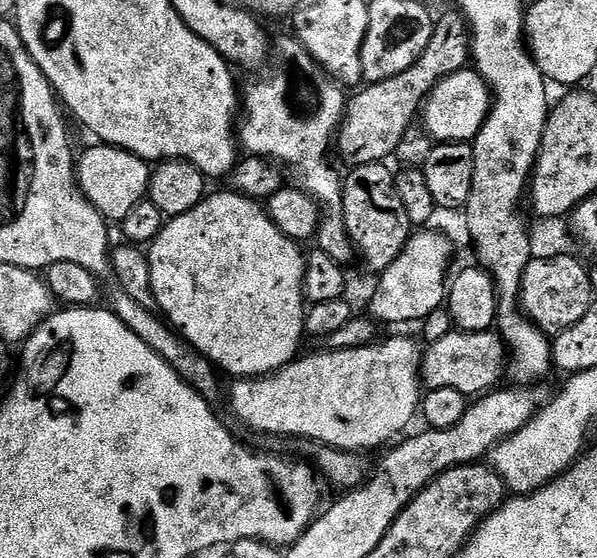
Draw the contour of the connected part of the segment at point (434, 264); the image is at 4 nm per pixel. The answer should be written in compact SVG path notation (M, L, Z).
M432 228L413 233L400 255L379 275L380 283L372 294L367 313L377 323L423 323L430 312L441 309L446 302L446 283L450 278L448 261L452 258L452 242L444 234L435 234Z

